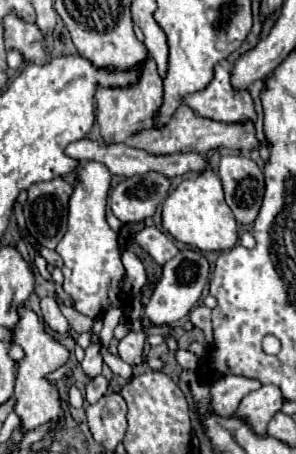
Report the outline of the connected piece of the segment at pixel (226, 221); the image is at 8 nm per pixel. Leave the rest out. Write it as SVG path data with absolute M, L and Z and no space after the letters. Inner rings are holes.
M208 168L194 178L182 180L162 204L162 226L176 240L206 250L230 250L238 242L238 226L232 210L224 202L224 192L218 174Z

